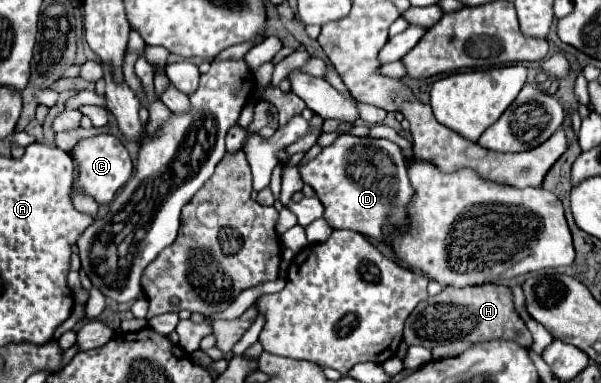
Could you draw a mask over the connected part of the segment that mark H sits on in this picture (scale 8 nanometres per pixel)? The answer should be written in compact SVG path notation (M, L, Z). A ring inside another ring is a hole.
M485 283L479 287L453 289L445 287L439 295L419 303L405 321L403 341L407 345L435 347L443 341L491 341L491 339L513 339L523 347L531 347L531 333L511 303L513 291L503 285Z

